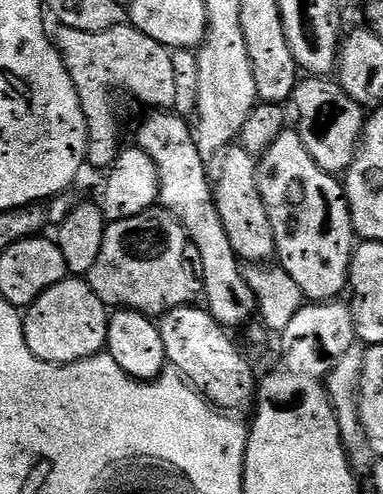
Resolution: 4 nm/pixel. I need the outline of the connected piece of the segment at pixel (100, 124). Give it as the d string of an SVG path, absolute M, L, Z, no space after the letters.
M129 23L117 25L114 29L103 33L90 33L84 30L74 30L59 27L56 32L56 47L62 55L64 66L72 78L78 91L80 106L86 119L86 164L89 167L109 169L123 147L122 128L118 125L118 112L114 109L114 92L127 92L134 100L147 104L150 110L173 109L176 98L176 81L172 70L171 49L164 47L156 38L148 38L139 28Z

